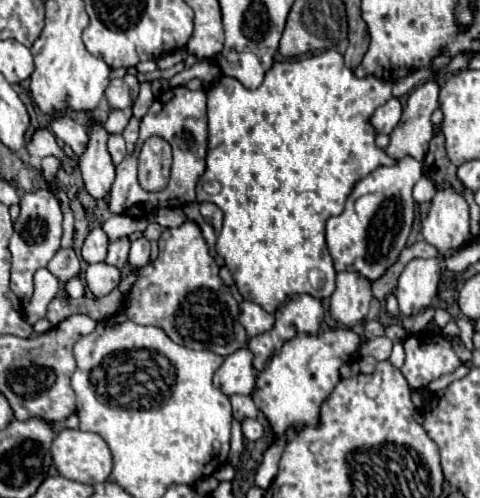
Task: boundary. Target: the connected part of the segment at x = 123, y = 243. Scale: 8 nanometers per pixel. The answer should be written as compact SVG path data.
M121 237L121 239L113 241L113 243L109 243L109 253L107 253L107 259L105 259L105 263L111 263L111 265L115 265L115 267L123 269L123 265L127 263L129 245L131 245L129 237Z

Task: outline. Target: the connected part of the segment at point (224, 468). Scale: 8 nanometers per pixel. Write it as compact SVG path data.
M229 463L221 465L214 473L214 477L219 481L232 481L235 478L236 470Z

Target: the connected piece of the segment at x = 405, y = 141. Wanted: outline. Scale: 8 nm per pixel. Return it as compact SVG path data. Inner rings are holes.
M427 81L425 85L417 87L403 109L401 121L389 135L389 145L385 153L393 159L413 157L423 161L427 153L427 145L433 137L433 123L431 113L437 109L439 99L439 85Z

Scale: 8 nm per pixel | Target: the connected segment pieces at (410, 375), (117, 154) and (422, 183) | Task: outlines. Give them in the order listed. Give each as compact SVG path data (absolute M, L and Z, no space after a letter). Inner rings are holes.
M433 331L407 335L403 347L405 365L401 367L401 373L411 389L423 389L433 379L453 373L461 365L461 359L453 353L451 343Z
M109 135L109 143L107 143L107 149L109 149L109 155L113 159L113 163L121 163L127 149L125 149L125 141L121 135Z
M421 177L413 187L413 199L417 203L433 199L433 181L429 177Z

